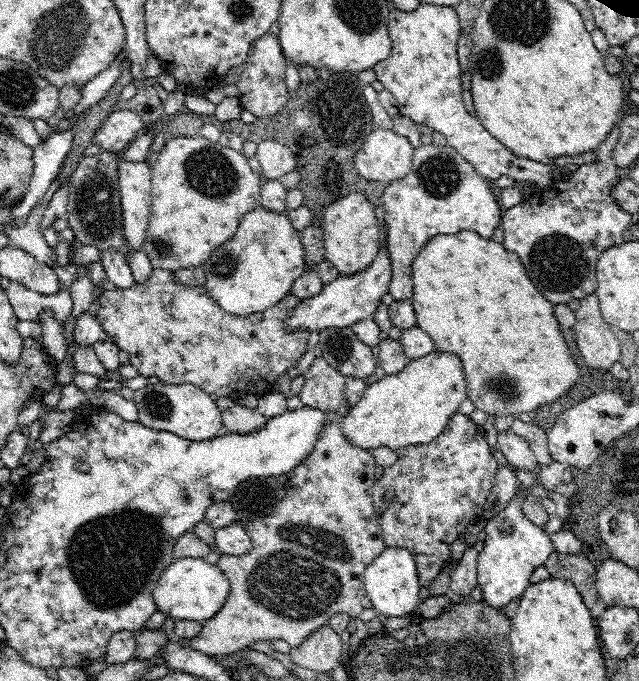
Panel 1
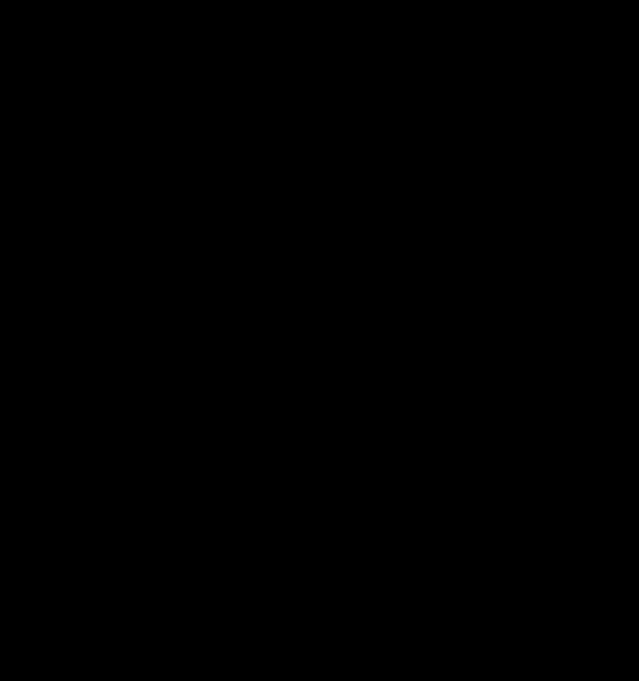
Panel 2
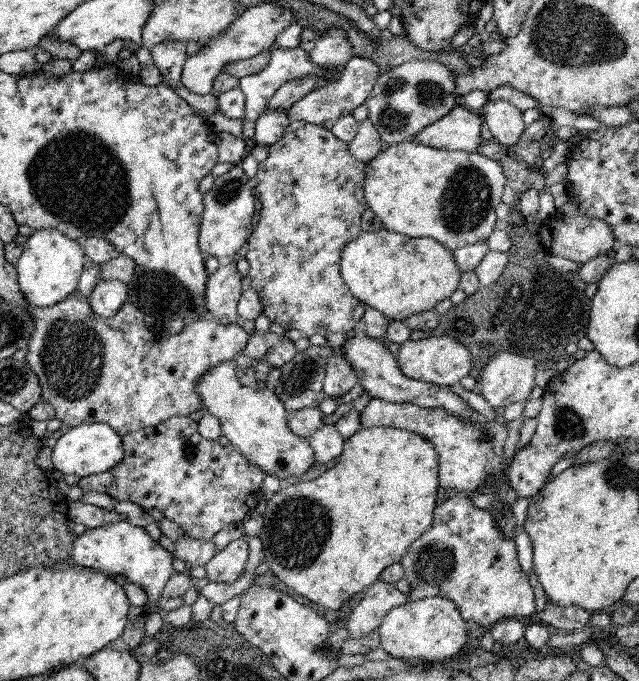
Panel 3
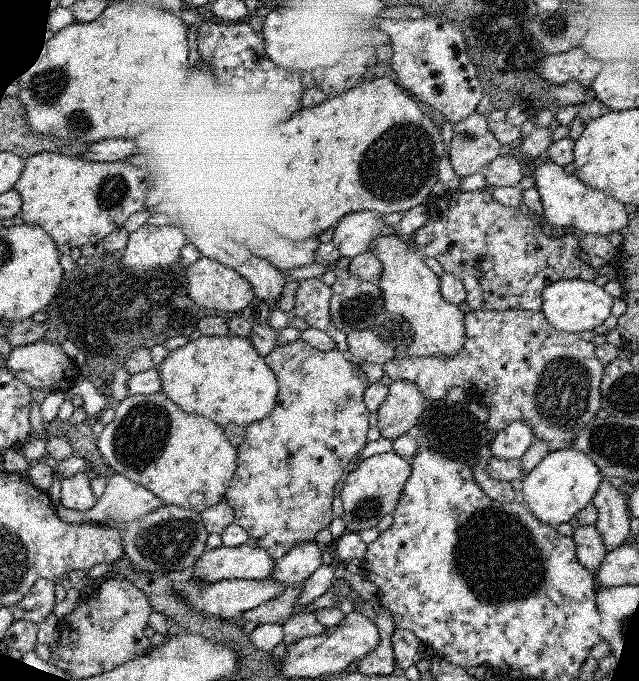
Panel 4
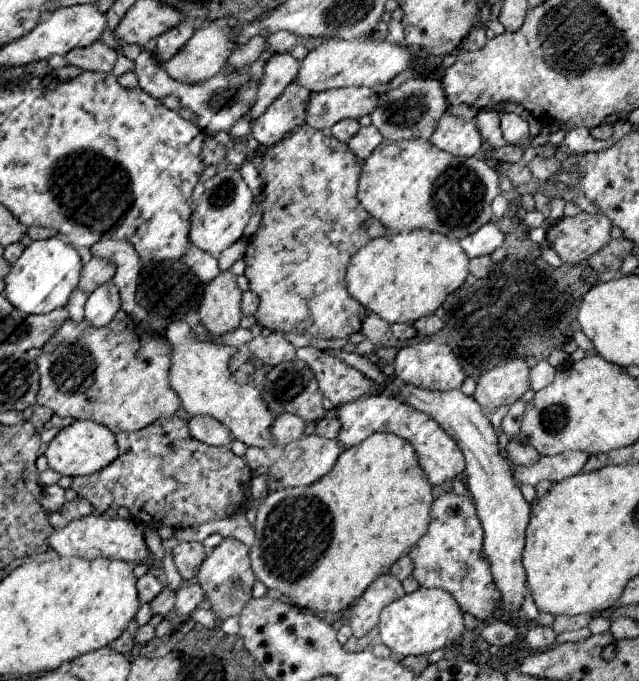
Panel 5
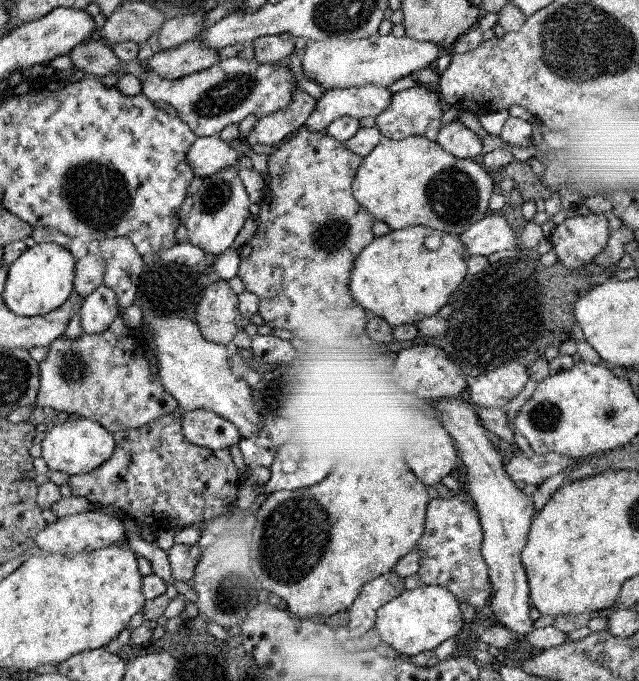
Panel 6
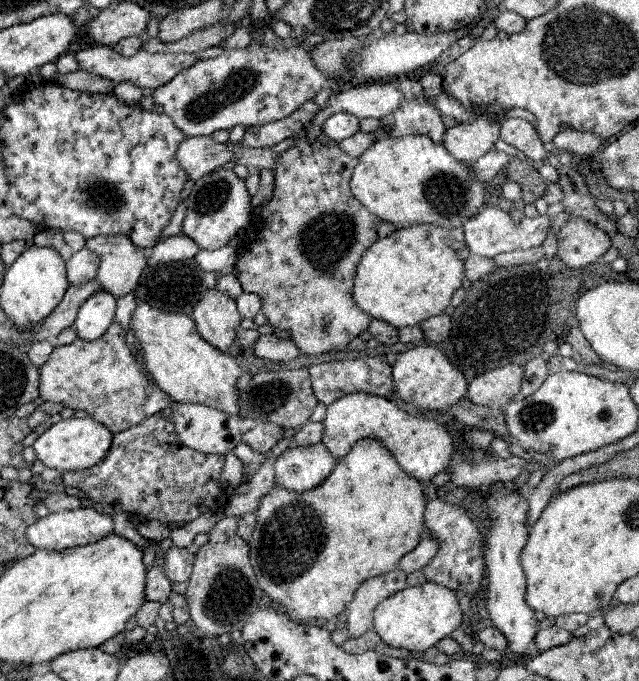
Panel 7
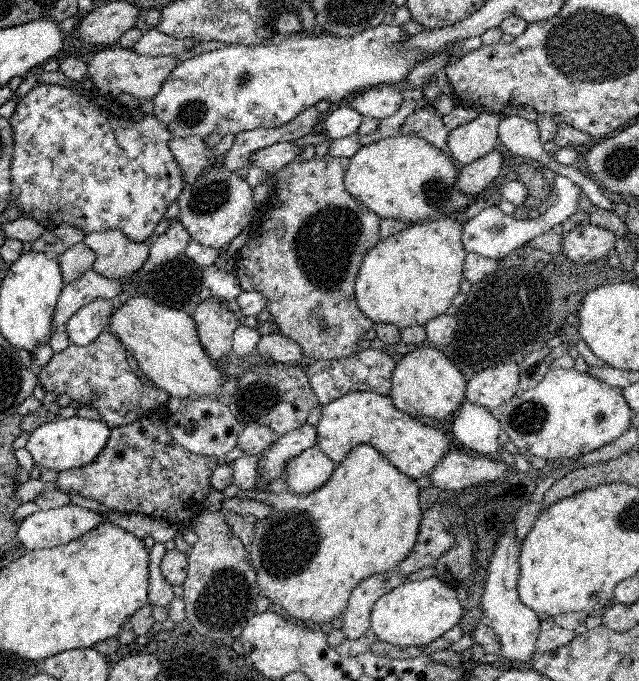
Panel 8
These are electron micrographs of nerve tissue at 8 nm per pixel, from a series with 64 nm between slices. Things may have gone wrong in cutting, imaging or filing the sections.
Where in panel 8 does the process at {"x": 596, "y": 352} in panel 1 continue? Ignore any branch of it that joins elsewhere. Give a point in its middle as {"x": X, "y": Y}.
{"x": 357, "y": 614}

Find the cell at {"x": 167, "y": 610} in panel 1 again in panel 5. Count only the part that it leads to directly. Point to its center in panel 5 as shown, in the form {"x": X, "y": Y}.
{"x": 42, "y": 280}

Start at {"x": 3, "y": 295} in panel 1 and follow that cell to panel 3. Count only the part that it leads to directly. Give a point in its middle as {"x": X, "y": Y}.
{"x": 256, "y": 29}

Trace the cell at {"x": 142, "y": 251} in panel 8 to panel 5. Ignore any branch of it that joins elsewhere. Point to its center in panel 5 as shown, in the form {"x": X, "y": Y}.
{"x": 128, "y": 264}

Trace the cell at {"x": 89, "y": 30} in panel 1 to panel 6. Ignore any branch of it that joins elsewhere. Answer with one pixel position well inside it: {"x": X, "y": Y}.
{"x": 592, "y": 59}

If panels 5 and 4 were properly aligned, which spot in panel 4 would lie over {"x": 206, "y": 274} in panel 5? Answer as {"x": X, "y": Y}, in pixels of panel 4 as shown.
{"x": 409, "y": 437}

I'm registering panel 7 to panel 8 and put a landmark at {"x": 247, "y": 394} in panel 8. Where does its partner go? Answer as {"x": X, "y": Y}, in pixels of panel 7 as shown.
{"x": 247, "y": 394}

